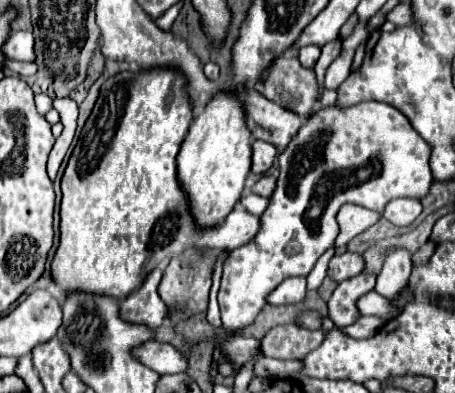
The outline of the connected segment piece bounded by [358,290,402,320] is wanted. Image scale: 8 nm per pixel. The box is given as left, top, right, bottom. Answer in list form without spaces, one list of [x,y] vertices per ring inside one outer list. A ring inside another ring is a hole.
[[[368,292],[364,294],[360,300],[358,300],[358,308],[364,316],[384,316],[384,320],[390,320],[390,318],[396,318],[402,308],[392,308],[390,300],[380,296],[378,292]]]

